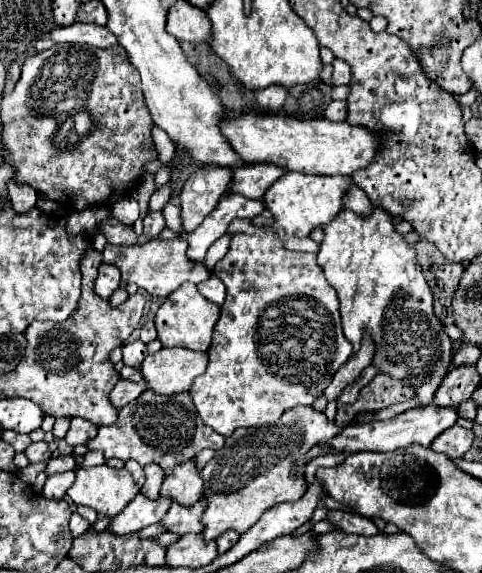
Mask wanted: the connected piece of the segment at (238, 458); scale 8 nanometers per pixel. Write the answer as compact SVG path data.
M309 405L309 407L293 407L293 409L285 411L285 413L281 415L281 419L279 419L275 425L269 425L269 427L251 427L251 429L237 429L231 437L227 437L227 439L225 439L225 447L219 449L219 451L215 453L215 457L213 457L213 459L203 467L203 471L201 471L201 475L203 475L203 479L205 479L205 495L203 495L203 497L207 499L207 509L205 509L203 519L201 519L203 525L205 525L205 529L203 529L205 541L217 539L221 533L225 533L225 531L229 531L229 529L235 529L237 533L245 533L249 527L253 527L253 525L257 523L257 519L259 519L269 507L279 505L279 503L293 503L293 501L299 501L299 499L303 497L303 493L307 491L307 481L305 481L305 475L303 475L303 467L301 467L301 471L293 471L293 463L297 463L311 447L323 445L325 441L329 441L331 437L335 437L335 435L339 435L339 433L341 433L341 427L335 423L335 419L327 419L323 411L317 411L317 409L313 409L313 407Z

